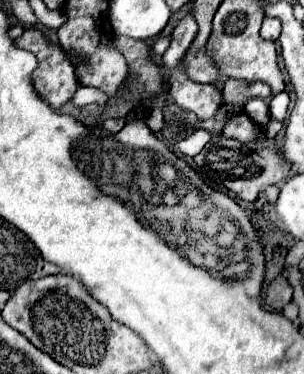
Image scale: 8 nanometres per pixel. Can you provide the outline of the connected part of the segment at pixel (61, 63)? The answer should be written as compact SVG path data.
M36 27L26 29L24 35L16 39L16 45L38 57L38 69L34 71L32 81L36 91L50 103L50 107L58 109L70 101L78 89L78 79L74 75L74 65L64 55L62 47L48 41Z

